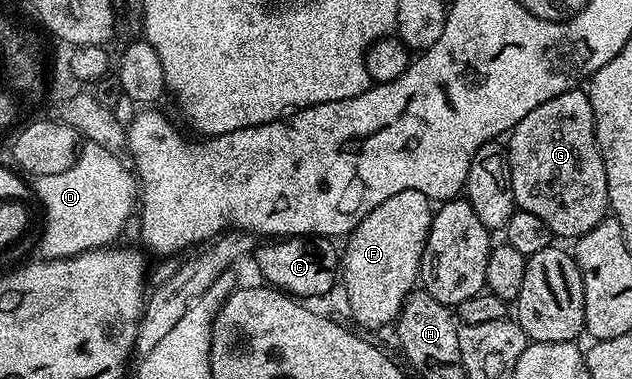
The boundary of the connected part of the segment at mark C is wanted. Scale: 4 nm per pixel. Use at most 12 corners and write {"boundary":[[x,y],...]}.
{"boundary":[[324,236],[258,245],[264,281],[298,300],[339,282],[339,250]]}

